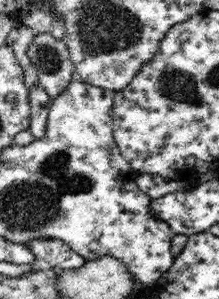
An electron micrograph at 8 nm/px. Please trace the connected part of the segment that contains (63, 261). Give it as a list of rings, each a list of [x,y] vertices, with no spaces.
[[[58,239],[32,240],[27,245],[34,254],[37,267],[78,269],[84,267],[87,262]]]

